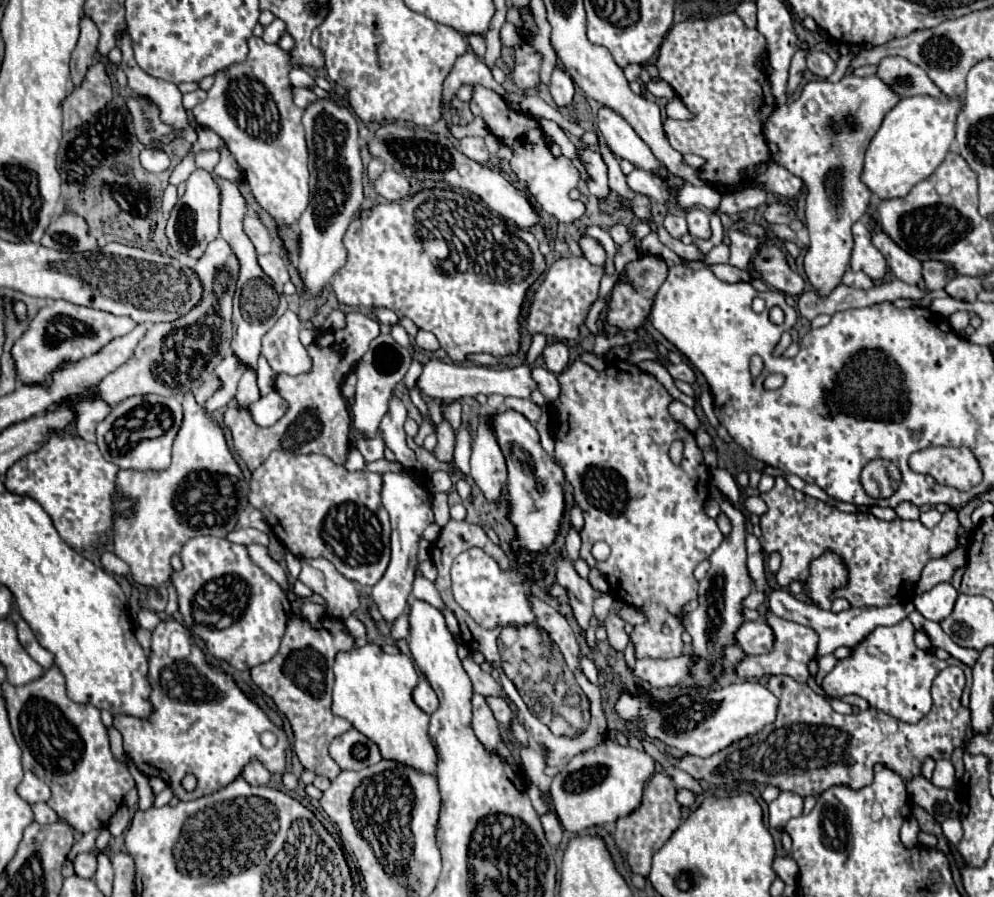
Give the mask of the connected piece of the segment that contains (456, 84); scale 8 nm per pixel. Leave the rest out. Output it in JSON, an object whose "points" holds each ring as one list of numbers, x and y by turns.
{"points":[[467,51,463,57,459,57,459,61,455,63,451,75,447,77,445,81,445,91,443,91,443,97,445,101,449,97,453,97,457,93,457,89,465,83,473,83,473,85,483,85,483,87,489,87,489,89,495,89,501,97,505,95,505,89,493,79,491,75,491,69,473,53,473,51]]}

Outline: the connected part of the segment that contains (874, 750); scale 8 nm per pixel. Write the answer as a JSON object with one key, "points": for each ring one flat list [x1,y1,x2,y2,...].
{"points":[[958,666,943,669,933,681,933,707,915,725,897,721,873,707,859,715,839,715,831,711,827,699,819,697,807,683,797,683,787,675,769,677,767,689,779,697,777,719,765,725,763,731,735,741,733,745,717,751,715,755,701,759,695,755,667,755,673,767,687,771,695,779,703,779,713,787,727,787,741,781,755,785,773,785,779,791,793,791,801,797,819,797,831,785,847,785,851,789,863,789,871,785,875,765,881,763,893,773,899,773,903,781,921,773,921,765,927,757,951,759,953,749,965,743,971,709,961,705,961,690,966,677]]}

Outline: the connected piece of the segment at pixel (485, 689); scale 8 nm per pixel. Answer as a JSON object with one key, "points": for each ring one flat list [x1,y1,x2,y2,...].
{"points":[[467,657,467,659,463,659,463,667,465,667,465,671,467,671,467,675,469,675,471,683,473,683,473,691,475,693,481,693,485,697,491,697,491,695,493,697,503,697,501,685,489,673,481,671,481,667,475,661,471,661]]}

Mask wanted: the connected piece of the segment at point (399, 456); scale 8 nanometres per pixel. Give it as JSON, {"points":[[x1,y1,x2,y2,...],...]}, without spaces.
{"points":[[393,397,389,401,389,411,387,415,383,417,381,425,379,425,379,435,385,443,385,447,389,447,395,455,395,459,403,465,403,467,415,467,417,459,415,459,415,451,409,449,407,445,407,437,405,437,405,431,403,431,403,423,407,419,407,409,403,407,403,403]]}

